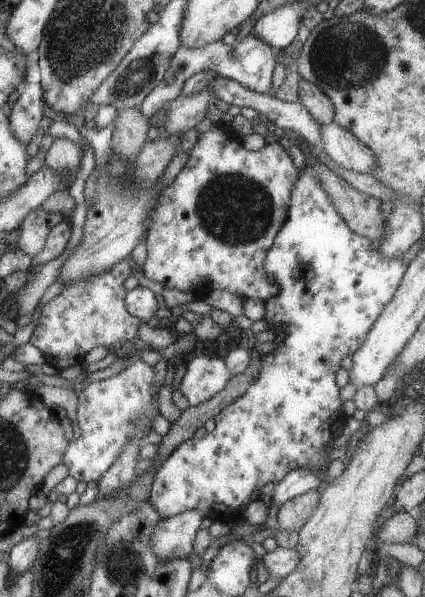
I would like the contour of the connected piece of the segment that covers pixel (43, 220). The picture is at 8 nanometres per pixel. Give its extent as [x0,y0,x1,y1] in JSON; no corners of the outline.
[17,207,64,256]

